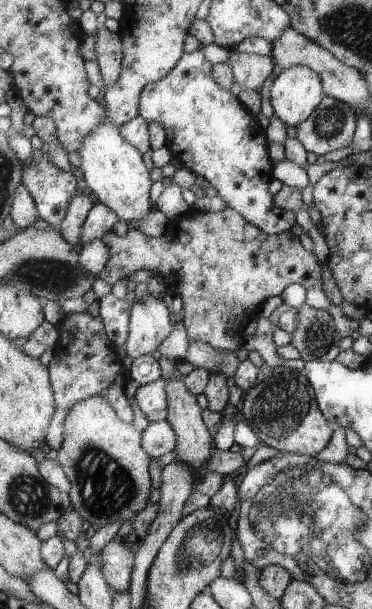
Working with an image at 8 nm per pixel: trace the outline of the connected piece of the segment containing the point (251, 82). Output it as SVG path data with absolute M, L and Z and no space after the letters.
M230 51L227 65L242 91L257 92L272 75L275 63L271 57Z

